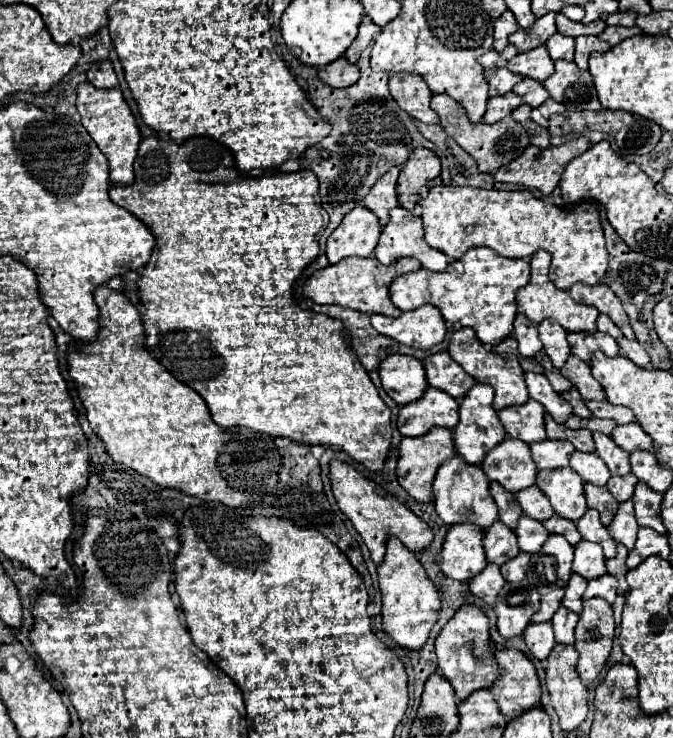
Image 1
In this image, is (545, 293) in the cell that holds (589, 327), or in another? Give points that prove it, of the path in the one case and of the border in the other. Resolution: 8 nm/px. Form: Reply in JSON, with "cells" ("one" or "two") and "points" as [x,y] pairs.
{"cells":"one","points":[[569,325],[548,304]]}

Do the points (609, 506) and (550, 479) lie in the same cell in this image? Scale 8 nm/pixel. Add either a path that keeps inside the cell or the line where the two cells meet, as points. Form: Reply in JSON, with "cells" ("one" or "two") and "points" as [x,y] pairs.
{"cells":"two","points":[[584,483],[584,493],[586,496],[588,509]]}

